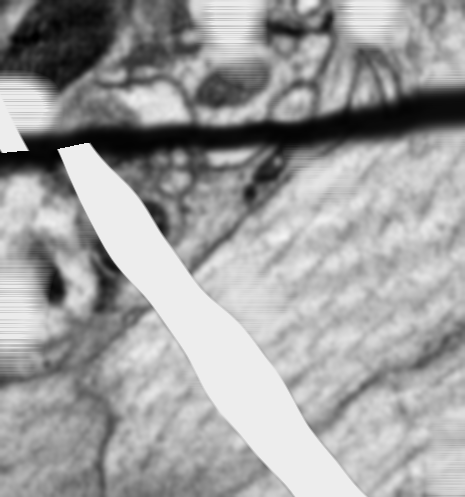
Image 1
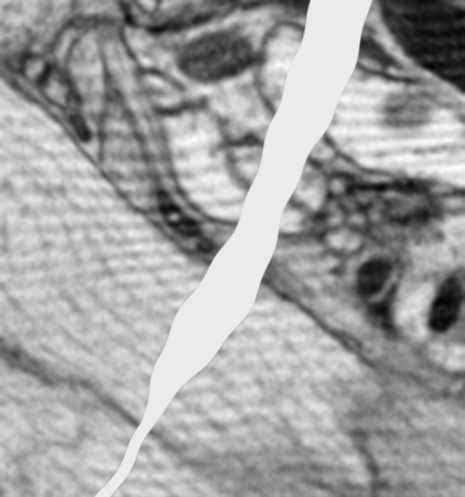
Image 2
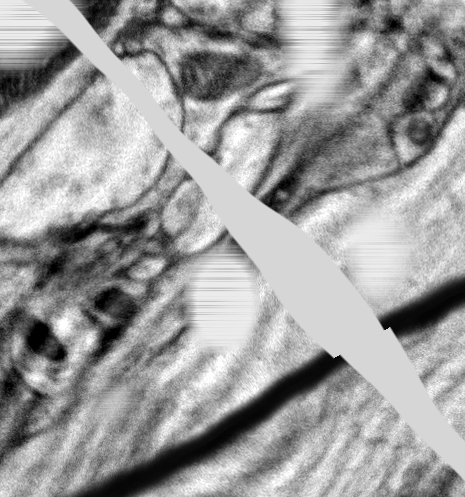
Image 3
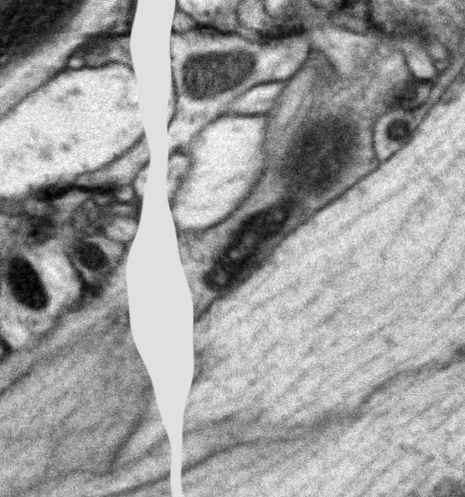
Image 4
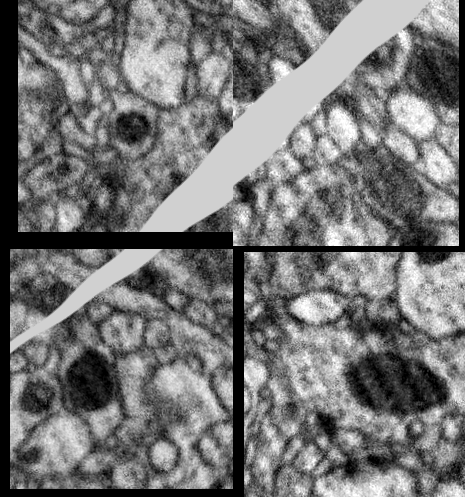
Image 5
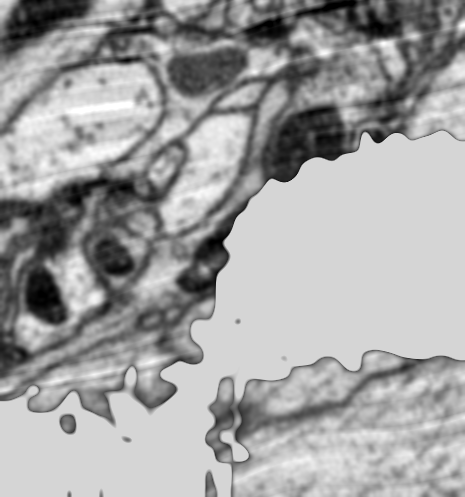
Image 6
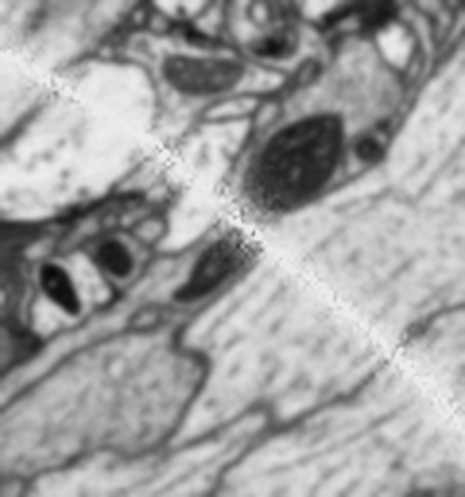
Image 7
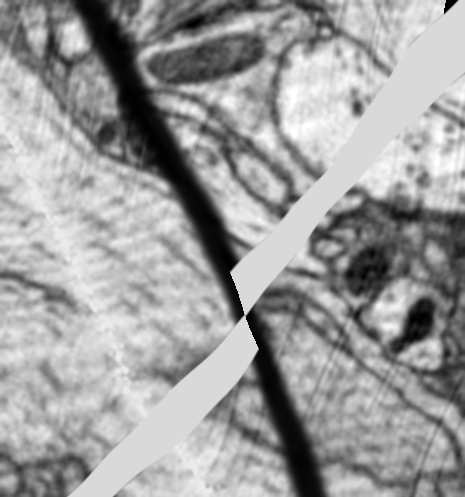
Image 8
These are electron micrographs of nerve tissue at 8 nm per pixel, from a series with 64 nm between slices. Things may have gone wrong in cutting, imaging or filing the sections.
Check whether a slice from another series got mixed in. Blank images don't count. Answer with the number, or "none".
5

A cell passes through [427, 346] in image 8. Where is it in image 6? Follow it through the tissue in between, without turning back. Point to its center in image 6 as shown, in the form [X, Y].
[57, 296]

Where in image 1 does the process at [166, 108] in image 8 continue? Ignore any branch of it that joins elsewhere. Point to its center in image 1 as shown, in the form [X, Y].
[299, 108]

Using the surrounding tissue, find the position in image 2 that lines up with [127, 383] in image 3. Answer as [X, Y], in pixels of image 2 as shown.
[370, 366]

